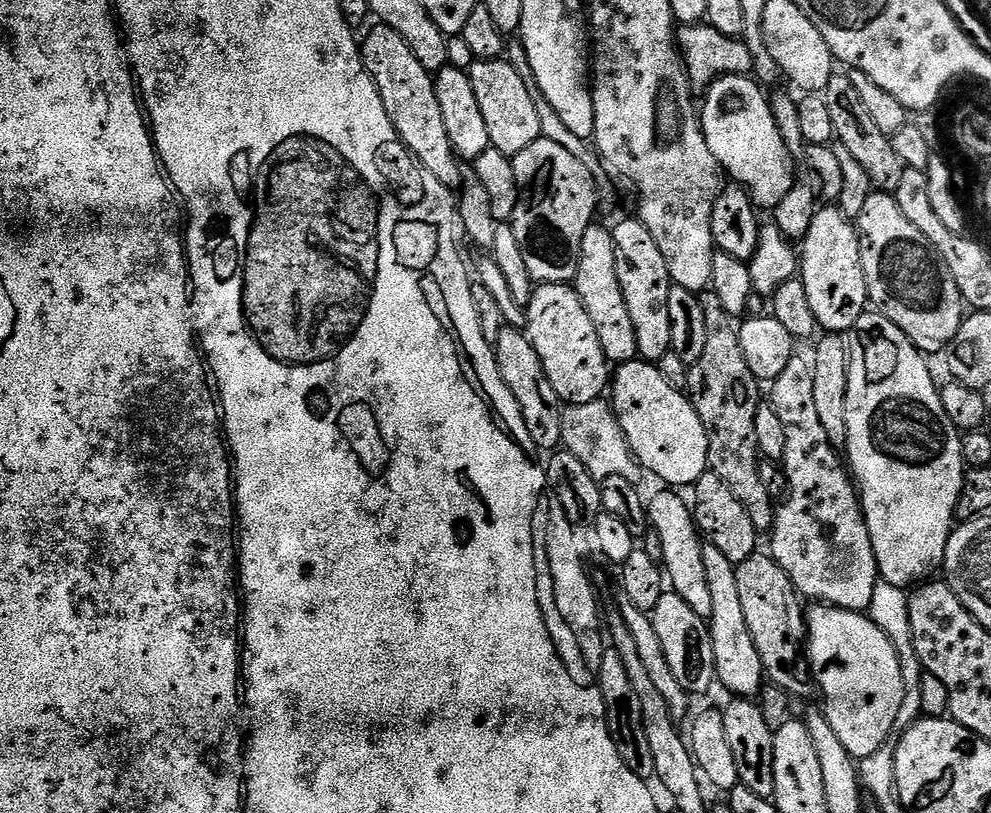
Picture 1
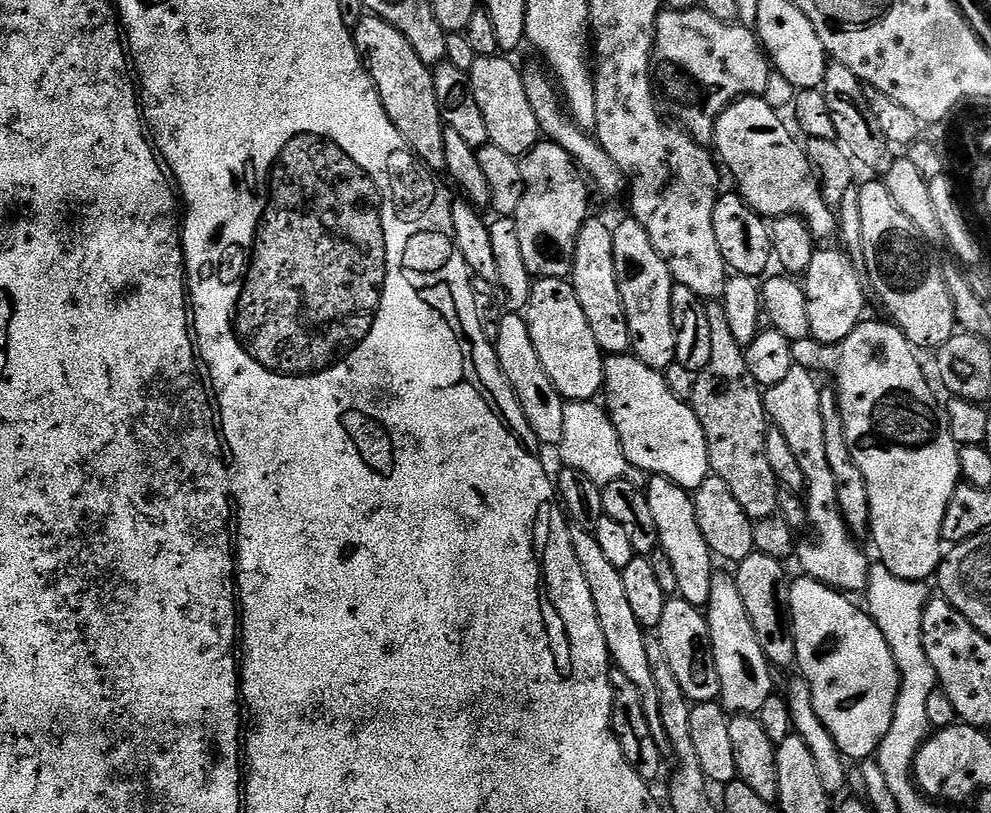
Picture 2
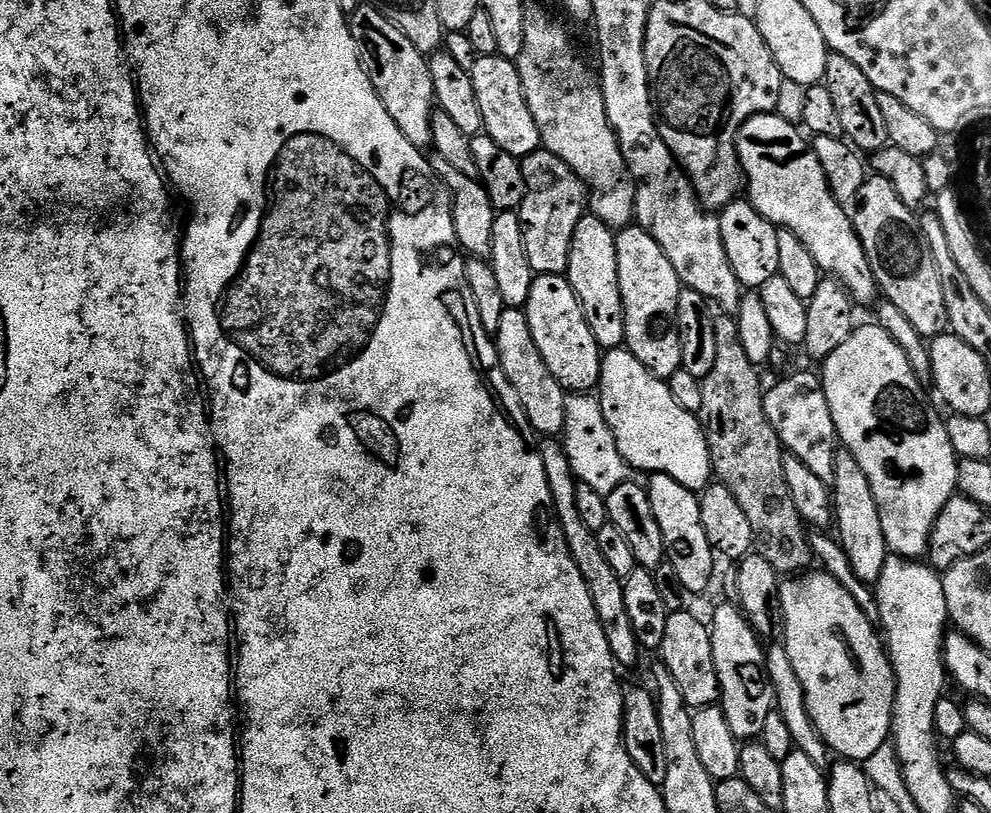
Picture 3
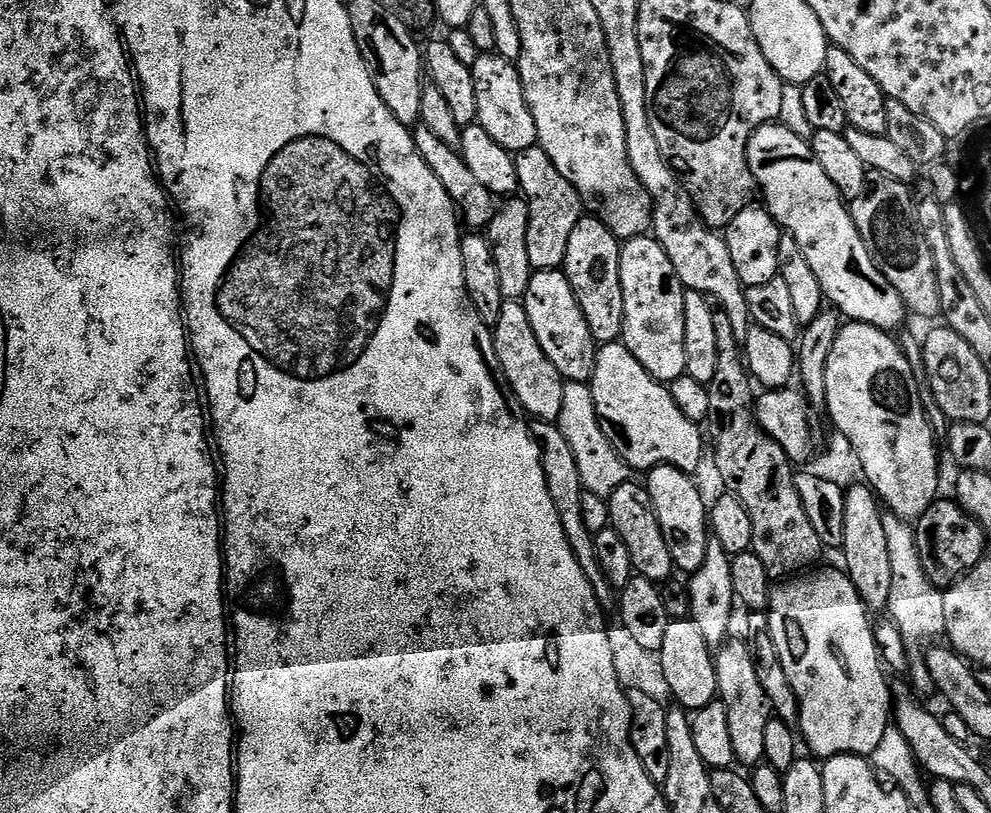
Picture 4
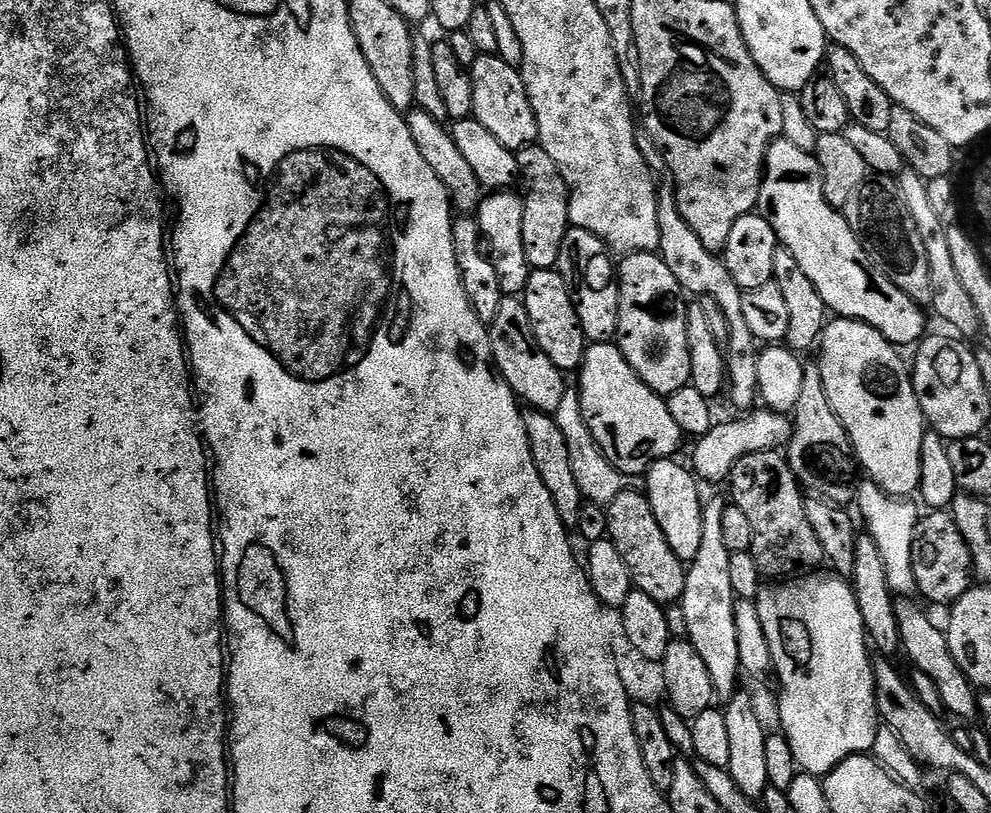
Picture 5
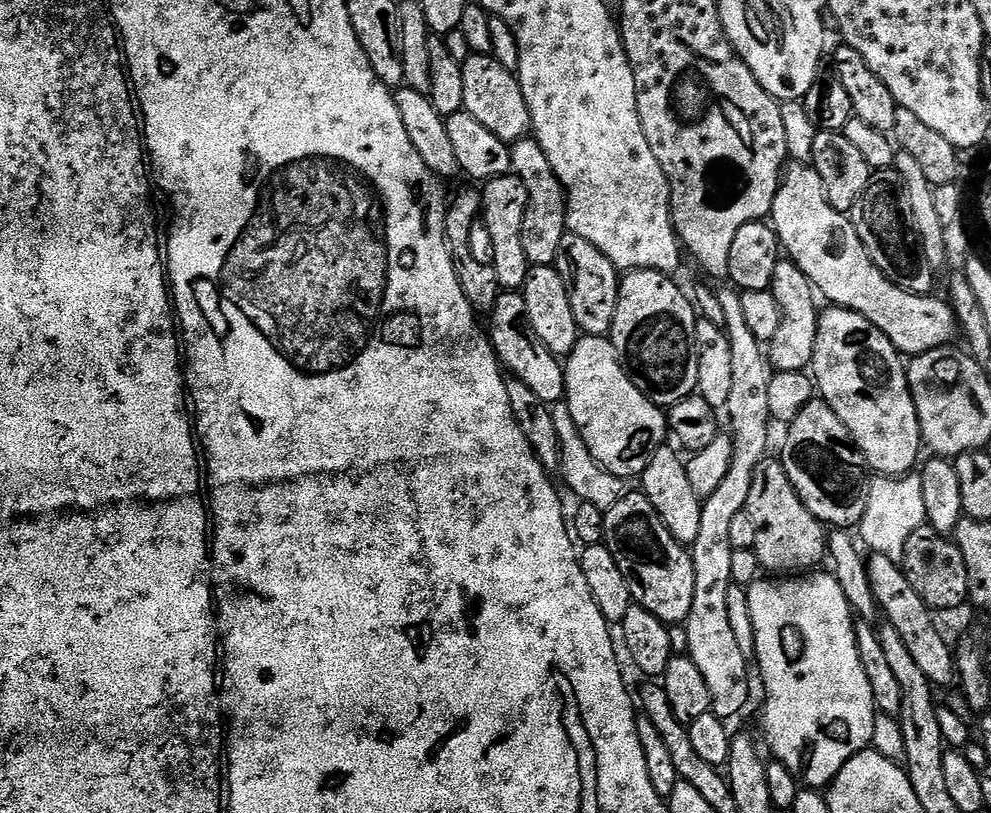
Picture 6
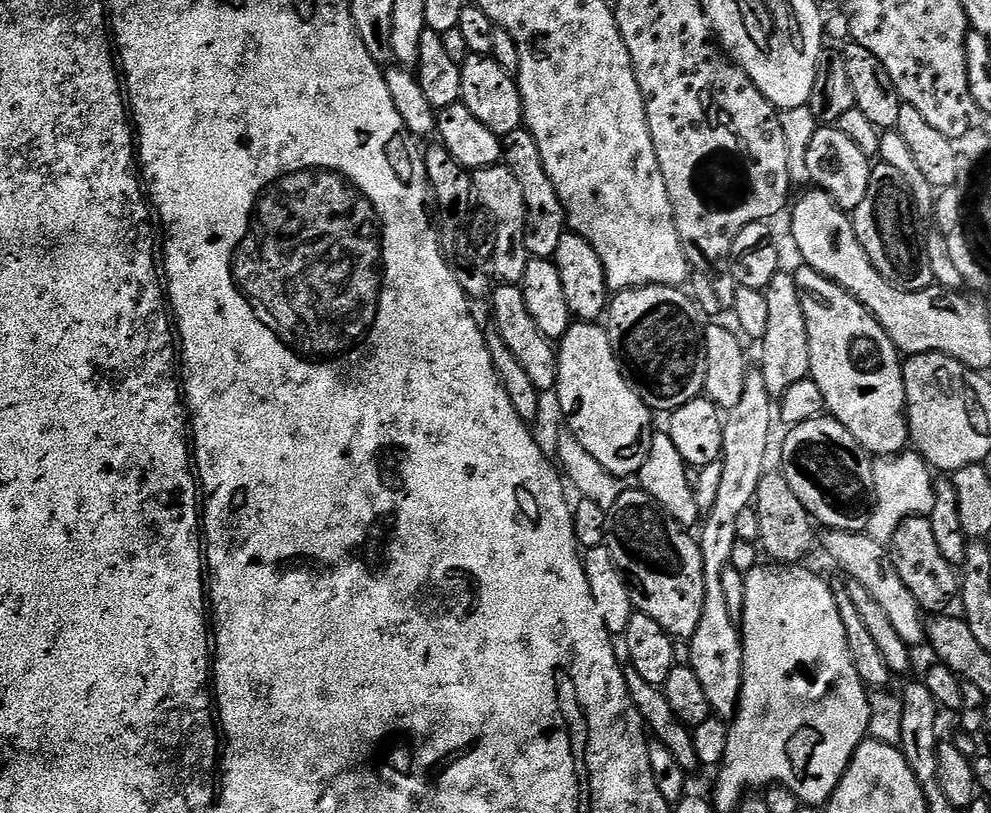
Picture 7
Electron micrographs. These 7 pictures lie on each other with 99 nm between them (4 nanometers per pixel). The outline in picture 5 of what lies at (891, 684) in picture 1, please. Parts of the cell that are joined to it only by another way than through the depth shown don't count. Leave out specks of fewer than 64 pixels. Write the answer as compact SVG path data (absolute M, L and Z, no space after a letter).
M801 574L795 578L785 579L783 582L772 582L761 587L756 595L756 609L758 618L762 618L762 630L766 630L766 642L770 646L772 666L775 679L780 679L780 728L779 731L790 742L790 750L794 754L794 762L801 773L809 776L825 777L832 772L846 758L857 754L871 753L875 744L878 729L876 714L876 691L874 690L874 674L872 673L873 657L870 653L870 644L866 639L862 614L858 610L856 595L852 593L852 585L845 577L839 574L816 576L820 574Z

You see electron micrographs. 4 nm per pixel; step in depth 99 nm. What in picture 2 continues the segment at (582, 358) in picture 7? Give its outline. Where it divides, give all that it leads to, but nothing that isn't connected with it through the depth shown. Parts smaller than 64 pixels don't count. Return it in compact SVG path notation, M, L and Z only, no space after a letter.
M632 354L609 356L604 362L602 400L614 422L614 430L618 430L622 450L633 469L640 471L641 468L652 476L664 476L667 480L674 481L679 488L695 490L702 486L702 482L710 474L708 443L691 403L679 400L670 390L664 372L655 372Z

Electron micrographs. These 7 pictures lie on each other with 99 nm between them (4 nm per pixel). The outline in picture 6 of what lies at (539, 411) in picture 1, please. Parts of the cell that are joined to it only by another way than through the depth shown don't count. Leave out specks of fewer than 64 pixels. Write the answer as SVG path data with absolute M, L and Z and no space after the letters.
M501 291L498 302L494 302L494 310L490 313L490 320L492 320L490 339L492 341L492 348L496 352L497 361L499 361L503 367L505 364L505 366L512 371L509 373L511 373L515 379L521 380L527 388L534 390L534 395L536 395L543 404L555 406L561 403L561 401L564 400L564 364L561 363L557 357L552 356L550 350L546 350L546 346L542 346L542 342L532 333L532 327L528 324L523 291Z

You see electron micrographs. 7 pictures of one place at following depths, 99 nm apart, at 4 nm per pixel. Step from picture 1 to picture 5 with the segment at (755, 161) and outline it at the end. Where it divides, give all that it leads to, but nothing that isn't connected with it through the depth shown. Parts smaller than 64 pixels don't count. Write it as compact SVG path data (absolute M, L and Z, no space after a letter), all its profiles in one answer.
M777 138L768 147L768 153L764 156L764 181L760 184L759 215L770 222L777 241L798 258L798 266L806 270L806 278L814 282L818 294L822 294L822 302L827 306L829 313L845 320L860 320L863 324L869 324L874 330L878 330L894 346L900 344L915 345L925 335L924 312L925 309L917 304L894 282L890 282L880 272L874 271L864 253L864 247L854 234L854 230L848 224L848 217L843 211L837 210L828 203L824 197L824 179L820 163L815 155L804 148L799 148L792 140Z

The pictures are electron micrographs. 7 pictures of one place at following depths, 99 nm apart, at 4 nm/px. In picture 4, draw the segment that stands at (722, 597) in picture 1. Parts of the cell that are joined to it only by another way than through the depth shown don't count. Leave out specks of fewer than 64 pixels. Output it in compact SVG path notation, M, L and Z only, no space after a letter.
M729 639L715 653L714 659L718 678L718 700L728 707L734 754L741 765L744 763L748 764L747 766L755 766L764 760L766 722L773 719L766 690L762 690L762 682L758 682L758 670L754 670L754 660L743 639Z

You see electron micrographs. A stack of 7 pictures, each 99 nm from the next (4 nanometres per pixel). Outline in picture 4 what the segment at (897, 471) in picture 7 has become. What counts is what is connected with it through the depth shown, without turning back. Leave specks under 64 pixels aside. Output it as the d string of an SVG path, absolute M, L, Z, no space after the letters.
M888 514L884 516L884 526L886 528L886 542L890 546L890 566L894 570L894 584L890 586L890 602L888 603L888 607L886 609L887 615L898 626L898 630L904 636L905 640L908 641L909 645L916 646L916 644L924 643L924 645L927 645L929 642L932 642L927 642L927 640L932 640L935 638L935 636L938 636L938 638L944 636L944 627L946 626L946 602L944 601L944 592L941 591L941 589L935 588L935 586L930 582L930 578L926 578L926 574L922 570L922 562L918 562L918 550L916 549L916 533L914 531L913 525L901 520L899 516Z

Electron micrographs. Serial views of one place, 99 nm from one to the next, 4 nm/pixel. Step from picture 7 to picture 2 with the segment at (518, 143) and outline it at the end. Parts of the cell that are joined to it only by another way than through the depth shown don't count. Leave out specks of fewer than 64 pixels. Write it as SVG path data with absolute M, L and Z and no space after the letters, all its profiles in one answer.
M551 142L537 144L522 167L524 193L514 219L526 270L532 277L542 280L568 280L576 257L578 230L582 230L584 221L590 216L586 177L566 150Z

